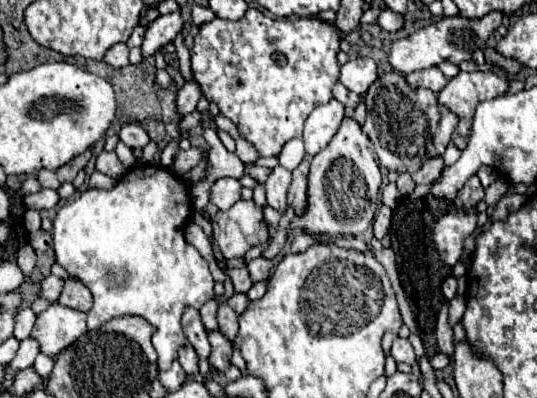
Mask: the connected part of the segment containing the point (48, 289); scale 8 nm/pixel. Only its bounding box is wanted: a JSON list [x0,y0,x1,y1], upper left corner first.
[38,276,64,302]

